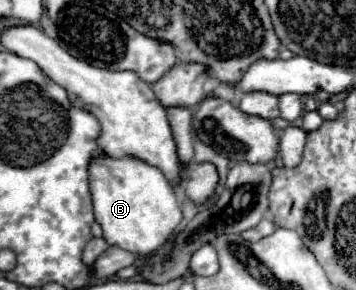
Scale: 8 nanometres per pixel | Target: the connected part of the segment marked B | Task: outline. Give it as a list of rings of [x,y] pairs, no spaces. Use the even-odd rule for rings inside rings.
[[[95,156],[89,164],[89,190],[95,220],[101,224],[107,244],[121,246],[137,256],[149,256],[163,248],[181,222],[181,204],[173,186],[161,170],[139,158]]]

